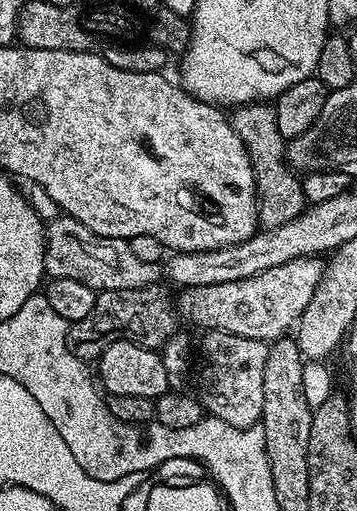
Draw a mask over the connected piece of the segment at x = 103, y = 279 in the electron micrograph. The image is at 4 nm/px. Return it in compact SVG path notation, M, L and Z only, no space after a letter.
M58 217L45 227L43 269L51 279L72 279L89 285L95 292L154 287L160 282L159 263L141 261L125 239L101 237L70 217Z

